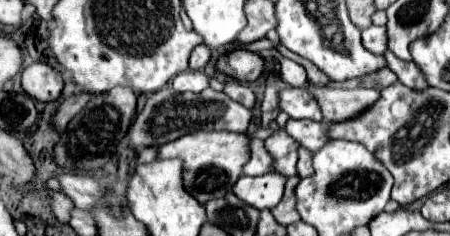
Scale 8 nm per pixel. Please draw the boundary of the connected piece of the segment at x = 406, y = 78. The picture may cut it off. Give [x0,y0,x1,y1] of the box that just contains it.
[384,50,428,90]

